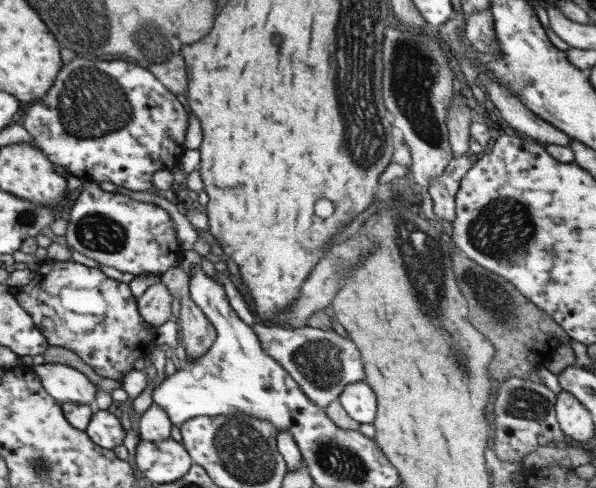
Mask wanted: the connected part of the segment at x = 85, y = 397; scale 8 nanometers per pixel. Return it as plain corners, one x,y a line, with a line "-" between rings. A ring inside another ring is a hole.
61,364
32,366
43,390
60,404
79,404
93,408
97,387
83,373

